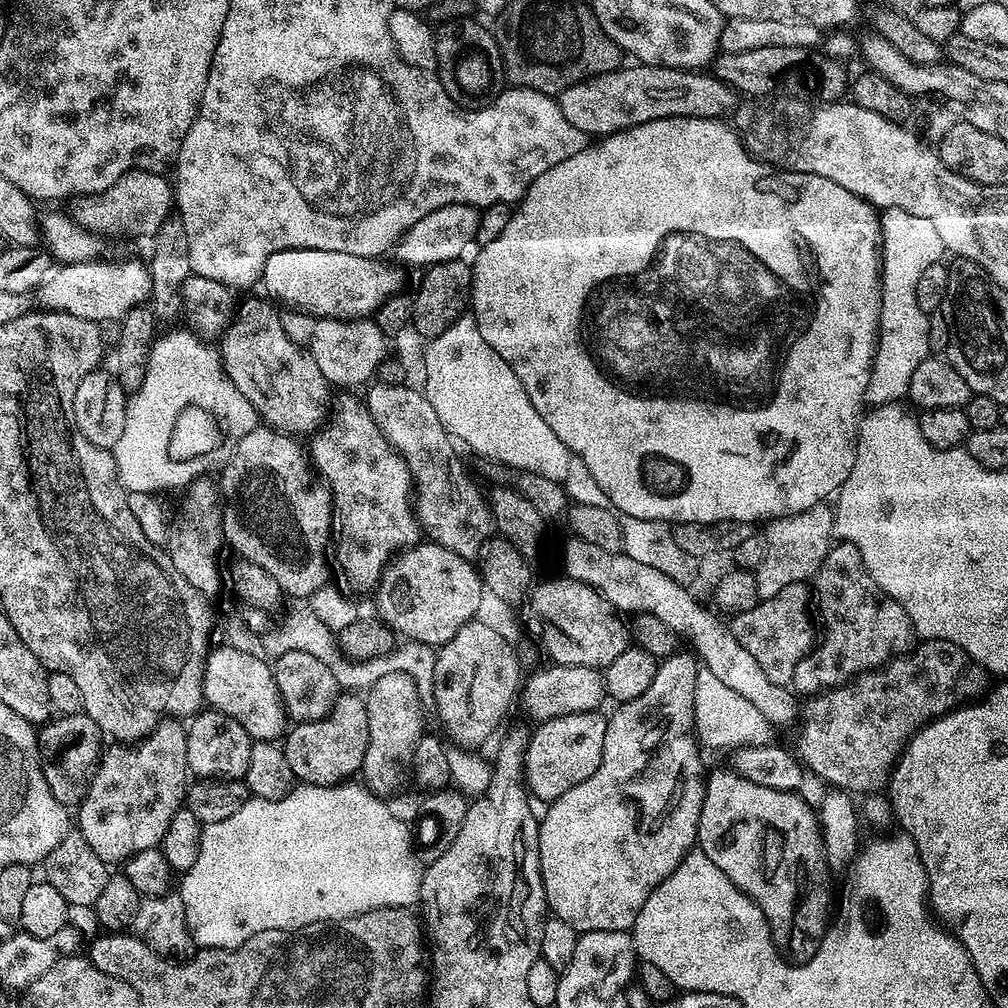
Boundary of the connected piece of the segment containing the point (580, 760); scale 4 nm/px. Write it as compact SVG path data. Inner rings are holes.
M599 711L583 712L582 714L566 714L565 716L555 716L552 720L543 721L539 725L540 729L536 733L531 733L528 741L528 751L524 754L523 779L526 781L526 788L533 797L536 796L543 802L551 802L562 798L566 790L578 786L578 782L586 782L594 770L602 762L602 746L606 738L607 719Z

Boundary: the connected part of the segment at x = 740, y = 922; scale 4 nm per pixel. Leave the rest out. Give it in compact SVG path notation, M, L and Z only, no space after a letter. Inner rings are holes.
M699 850L689 852L684 861L676 867L674 874L670 874L670 878L662 881L652 891L650 898L646 898L642 910L636 916L636 923L630 929L630 935L639 959L652 962L656 971L662 971L663 974L666 974L666 978L677 989L689 992L719 992L722 996L735 996L737 1000L742 999L743 996L748 996L748 992L752 992L752 964L756 964L756 960L760 960L760 964L764 964L764 960L768 960L768 956L772 956L773 950L776 949L768 948L768 943L773 940L772 929L769 928L768 919L762 914L760 907L746 893L738 890L734 886L734 882L730 882L730 878L726 878L726 874L722 874L722 870L718 870L718 866L714 866L714 862L710 862L710 858L706 858L706 854Z

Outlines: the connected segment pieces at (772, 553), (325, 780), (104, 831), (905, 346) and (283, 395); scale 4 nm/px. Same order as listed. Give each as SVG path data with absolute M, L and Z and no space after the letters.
M821 502L793 516L771 521L767 528L768 549L760 565L754 568L760 600L774 598L778 590L786 590L786 586L803 584L815 577L834 543L834 512L827 503Z
M341 698L333 706L332 713L323 720L300 722L295 727L293 732L291 729L287 733L282 747L286 762L290 762L290 770L297 781L306 784L339 784L359 773L368 745L368 723L359 699Z
M163 723L134 752L128 746L117 747L120 749L113 756L105 755L95 769L84 802L78 808L78 832L90 842L90 850L109 866L157 847L164 839L172 815L181 811L180 799L186 796L184 779L190 776L186 758L188 733L176 724L179 723Z
M889 208L881 215L882 231L882 275L880 278L880 330L876 341L876 356L872 360L872 377L868 383L867 403L872 406L894 404L908 396L910 378L923 360L929 359L928 352L928 316L920 309L921 297L917 296L914 286L922 270L931 264L939 264L946 256L942 238L926 218L918 218L901 208Z
M248 300L235 311L234 321L219 349L224 372L256 407L265 425L289 434L319 433L320 423L328 412L330 385L326 374L318 370L311 351L303 352L288 337L279 314L264 300Z

